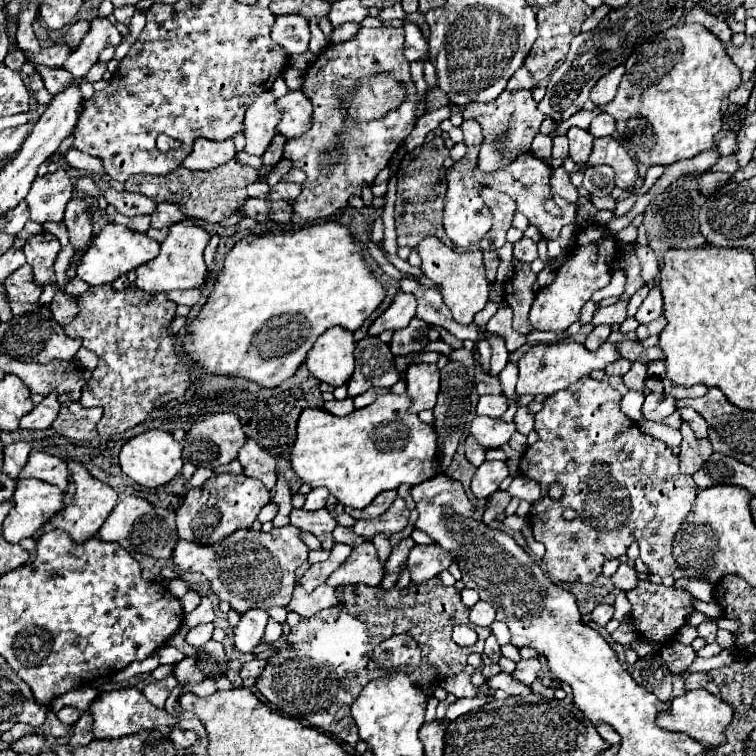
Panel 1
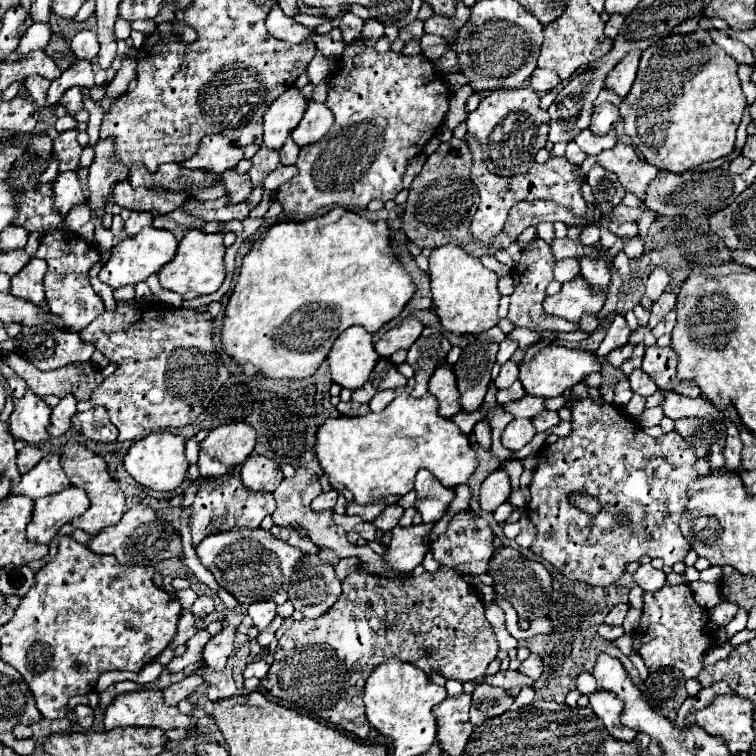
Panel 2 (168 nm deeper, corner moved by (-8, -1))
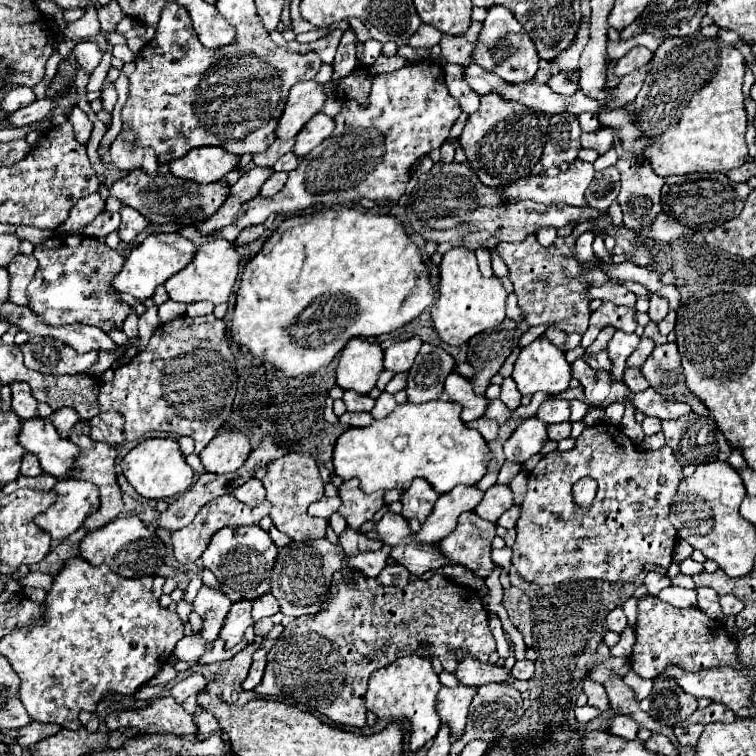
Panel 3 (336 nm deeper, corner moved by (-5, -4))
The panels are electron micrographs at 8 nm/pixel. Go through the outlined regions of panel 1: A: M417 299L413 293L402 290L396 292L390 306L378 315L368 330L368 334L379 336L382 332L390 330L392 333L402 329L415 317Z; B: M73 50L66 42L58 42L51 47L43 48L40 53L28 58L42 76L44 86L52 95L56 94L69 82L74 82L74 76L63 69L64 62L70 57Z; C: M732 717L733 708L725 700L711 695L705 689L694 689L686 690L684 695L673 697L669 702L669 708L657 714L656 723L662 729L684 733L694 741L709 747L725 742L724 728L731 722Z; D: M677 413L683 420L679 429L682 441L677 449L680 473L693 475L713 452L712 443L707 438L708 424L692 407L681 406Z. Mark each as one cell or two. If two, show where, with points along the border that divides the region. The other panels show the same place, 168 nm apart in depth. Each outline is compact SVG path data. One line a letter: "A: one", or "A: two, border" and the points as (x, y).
A: one
B: two, border (34, 65), (39, 63), (51, 67), (62, 67)
C: one
D: two, border (683, 422), (696, 435), (706, 438)

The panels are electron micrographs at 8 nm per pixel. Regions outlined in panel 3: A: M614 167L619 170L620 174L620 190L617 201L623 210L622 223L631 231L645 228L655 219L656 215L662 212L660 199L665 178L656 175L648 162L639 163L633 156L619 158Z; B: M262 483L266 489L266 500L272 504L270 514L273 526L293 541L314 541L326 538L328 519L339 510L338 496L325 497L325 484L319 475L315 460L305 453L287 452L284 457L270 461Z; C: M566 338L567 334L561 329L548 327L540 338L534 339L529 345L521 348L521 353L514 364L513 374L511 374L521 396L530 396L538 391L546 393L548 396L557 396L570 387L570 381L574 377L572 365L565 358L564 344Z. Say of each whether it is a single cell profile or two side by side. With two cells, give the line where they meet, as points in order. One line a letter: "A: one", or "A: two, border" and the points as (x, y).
A: one
B: two, border (323, 496), (314, 501), (307, 508), (307, 511), (311, 515), (322, 517), (326, 520)
C: two, border (540, 338), (548, 338), (563, 350)

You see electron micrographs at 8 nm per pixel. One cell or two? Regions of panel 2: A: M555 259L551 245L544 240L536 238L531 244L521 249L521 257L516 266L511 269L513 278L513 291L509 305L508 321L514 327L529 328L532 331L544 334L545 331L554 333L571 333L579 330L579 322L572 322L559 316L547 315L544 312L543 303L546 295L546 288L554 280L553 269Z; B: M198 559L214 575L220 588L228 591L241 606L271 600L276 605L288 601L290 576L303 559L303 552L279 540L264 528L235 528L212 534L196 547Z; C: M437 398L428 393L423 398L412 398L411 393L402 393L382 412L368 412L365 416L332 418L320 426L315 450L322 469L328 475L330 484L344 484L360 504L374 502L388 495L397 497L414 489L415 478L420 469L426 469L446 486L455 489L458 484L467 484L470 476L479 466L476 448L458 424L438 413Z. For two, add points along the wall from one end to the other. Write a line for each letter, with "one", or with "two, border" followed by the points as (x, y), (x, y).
A: one
B: one
C: one

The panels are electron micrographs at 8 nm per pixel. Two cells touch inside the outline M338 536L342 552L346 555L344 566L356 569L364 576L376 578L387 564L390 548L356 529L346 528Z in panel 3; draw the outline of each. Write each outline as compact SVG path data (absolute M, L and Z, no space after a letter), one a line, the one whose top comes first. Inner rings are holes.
M346 528L338 536L342 552L345 552L345 555L348 557L356 556L364 551L376 551L376 549L380 549L382 546L380 540L370 539L356 529Z
M382 545L376 551L364 551L356 556L344 558L344 566L360 571L362 575L376 578L381 569L387 564L390 548Z

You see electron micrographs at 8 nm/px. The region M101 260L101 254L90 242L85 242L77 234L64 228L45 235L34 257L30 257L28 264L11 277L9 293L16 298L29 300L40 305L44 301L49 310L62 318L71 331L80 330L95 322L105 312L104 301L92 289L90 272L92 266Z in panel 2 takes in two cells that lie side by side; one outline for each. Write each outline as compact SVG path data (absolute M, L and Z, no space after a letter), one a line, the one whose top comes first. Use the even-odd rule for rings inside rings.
M61 228L42 238L35 257L41 258L47 263L43 279L46 304L51 312L62 318L64 323L71 327L71 331L80 333L80 330L104 314L104 301L92 289L88 273L92 266L101 260L101 254L94 243L85 242L77 234Z
M30 257L28 264L11 277L9 293L16 298L29 300L40 305L45 301L43 279L47 270L46 261L38 257Z

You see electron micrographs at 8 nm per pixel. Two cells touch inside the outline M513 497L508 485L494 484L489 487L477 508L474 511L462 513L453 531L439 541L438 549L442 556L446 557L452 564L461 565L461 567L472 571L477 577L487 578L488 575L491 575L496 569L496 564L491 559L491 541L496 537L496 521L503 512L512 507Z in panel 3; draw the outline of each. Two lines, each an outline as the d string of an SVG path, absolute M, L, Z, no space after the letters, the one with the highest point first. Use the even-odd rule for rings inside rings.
M494 484L485 491L474 512L481 519L496 523L499 516L514 504L513 497L511 488L508 485Z
M474 511L462 513L453 531L439 541L438 549L452 564L487 578L496 569L491 559L495 526L496 523L481 519Z

